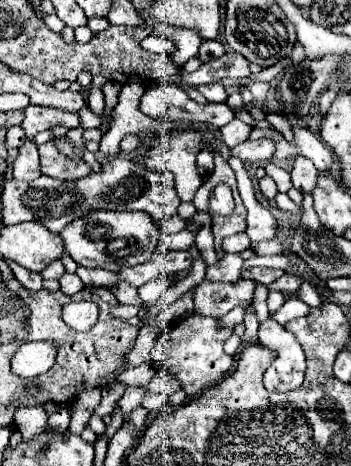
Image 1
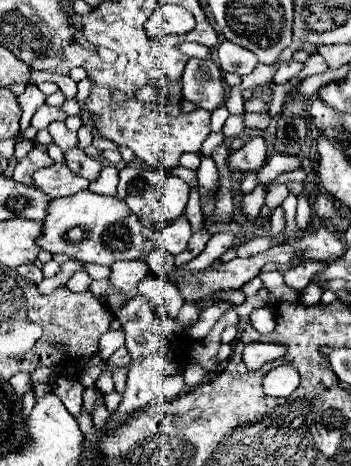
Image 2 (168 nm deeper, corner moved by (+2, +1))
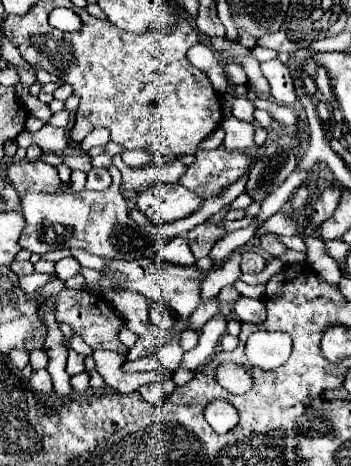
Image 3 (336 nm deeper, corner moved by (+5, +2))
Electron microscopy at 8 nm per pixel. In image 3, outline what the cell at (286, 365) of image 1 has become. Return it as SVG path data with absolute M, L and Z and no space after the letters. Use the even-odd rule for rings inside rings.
M245 296L235 302L235 314L241 318L241 322L249 322L249 324L261 324L267 318L263 300L253 300Z

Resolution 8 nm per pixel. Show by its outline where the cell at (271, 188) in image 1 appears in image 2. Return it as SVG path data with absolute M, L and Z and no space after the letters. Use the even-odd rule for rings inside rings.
M256 187L250 195L246 195L242 199L242 209L240 213L244 215L244 219L254 219L260 215L260 209L264 205L264 197L266 197L266 191L264 187Z

